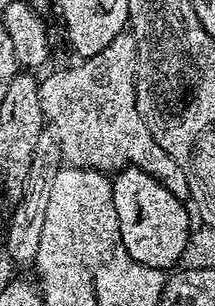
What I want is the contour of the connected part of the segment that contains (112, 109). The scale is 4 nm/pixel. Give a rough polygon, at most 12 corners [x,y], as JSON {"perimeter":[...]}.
{"perimeter":[[137,39],[40,81],[62,161],[188,201],[139,114]]}

